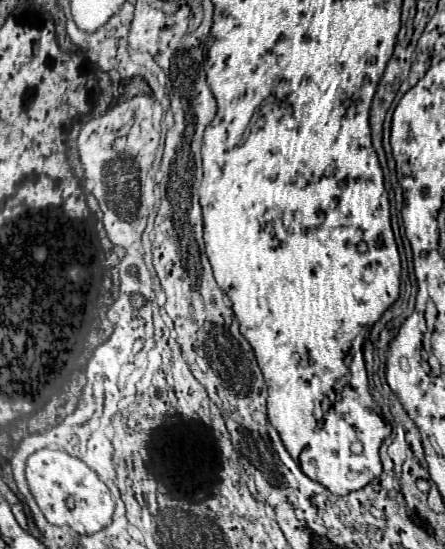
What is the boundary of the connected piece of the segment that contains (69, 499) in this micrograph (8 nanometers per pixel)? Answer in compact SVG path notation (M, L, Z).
M37 450L27 460L27 482L43 510L47 522L55 526L71 526L77 532L99 532L111 524L115 502L105 482L83 460L63 450Z

